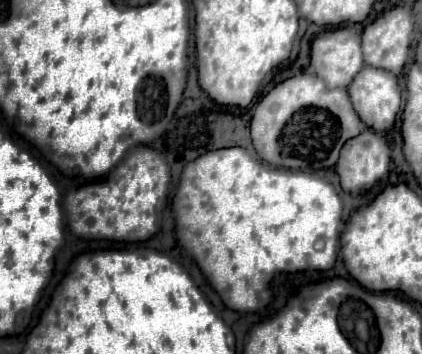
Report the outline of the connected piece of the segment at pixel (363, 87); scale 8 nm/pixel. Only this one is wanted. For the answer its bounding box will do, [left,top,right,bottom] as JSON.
[348,66,400,132]

